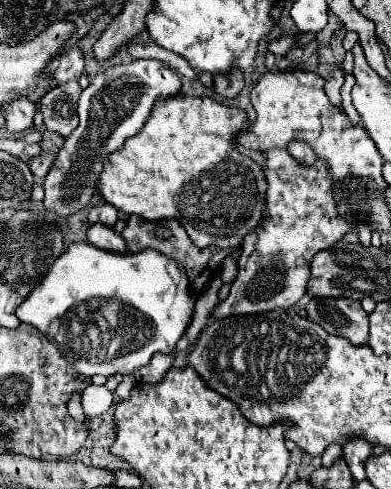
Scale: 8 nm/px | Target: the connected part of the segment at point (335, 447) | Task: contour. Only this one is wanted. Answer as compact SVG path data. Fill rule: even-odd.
M338 443L328 445L328 447L326 447L326 451L322 453L322 465L330 467L330 463L334 463L340 455L342 455L342 445L338 445Z

